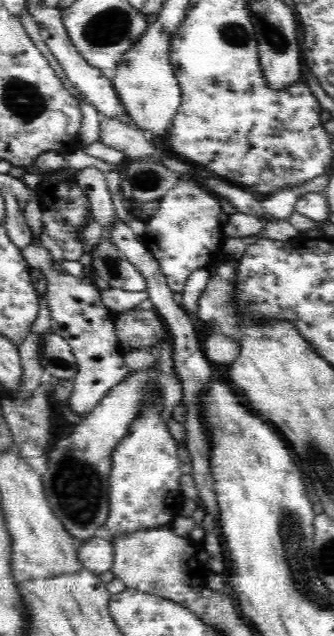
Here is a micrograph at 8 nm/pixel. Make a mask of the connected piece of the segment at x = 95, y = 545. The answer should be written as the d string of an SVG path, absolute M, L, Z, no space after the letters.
M104 534L91 537L89 541L83 541L77 555L85 570L91 570L97 575L101 575L105 571L112 571L113 546L110 539Z

